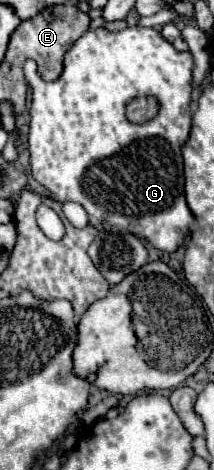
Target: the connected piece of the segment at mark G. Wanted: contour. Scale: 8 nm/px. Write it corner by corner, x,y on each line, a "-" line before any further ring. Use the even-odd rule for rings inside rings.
104,26
96,30
88,30
84,36
80,36
72,48
64,54
64,72
60,74
58,80
46,82
38,76
38,66
34,60
28,59
24,62
24,76
31,90
30,106
30,134
28,134
28,152
30,152
30,168
32,176
36,182
40,182
44,188
52,192
52,198
66,202
78,202
86,208
90,218
96,220
106,220
114,224
118,230
128,230
130,234
136,234
144,240
148,240
154,248
164,250
164,252
174,252
178,246
184,242
190,222
194,220
186,198
184,198
184,172
182,172
182,146
190,134
190,122
192,122
192,112
190,112
190,92
192,92
192,68
194,68
194,58
190,52
178,52
156,28
144,28
144,26
128,26
126,30
120,32
110,32
-
138,96
154,96
160,104
158,114
144,122
144,124
132,124
126,118
126,104
132,98

